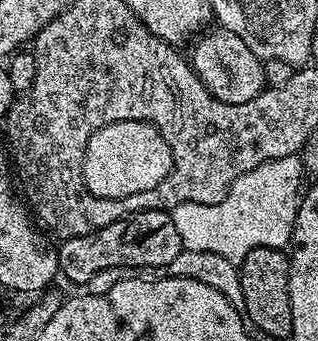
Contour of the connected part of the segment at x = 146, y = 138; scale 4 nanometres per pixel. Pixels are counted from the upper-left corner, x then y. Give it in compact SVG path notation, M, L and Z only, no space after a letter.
M118 120L109 126L101 126L101 130L89 138L83 177L85 186L97 198L120 200L133 194L145 194L145 190L153 190L163 183L174 165L171 148L154 124L140 120Z

